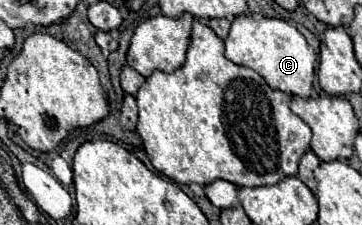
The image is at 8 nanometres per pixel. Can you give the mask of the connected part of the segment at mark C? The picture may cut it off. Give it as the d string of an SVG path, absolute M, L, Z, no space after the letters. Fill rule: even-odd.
M239 16L235 18L229 36L225 38L225 56L245 68L255 70L263 80L273 88L289 96L309 98L311 84L315 78L317 54L309 48L305 38L289 22L279 18L253 18Z

